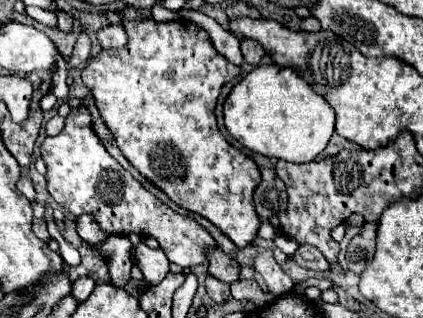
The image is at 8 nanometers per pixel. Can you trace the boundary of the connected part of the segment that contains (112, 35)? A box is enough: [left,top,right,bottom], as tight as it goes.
[99,25,127,49]

